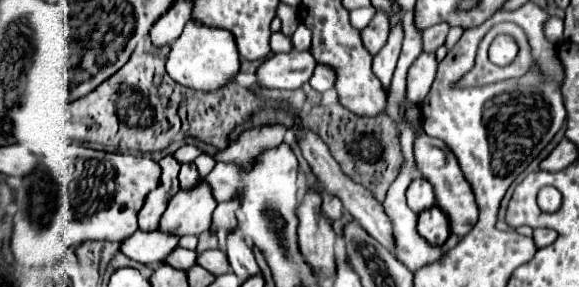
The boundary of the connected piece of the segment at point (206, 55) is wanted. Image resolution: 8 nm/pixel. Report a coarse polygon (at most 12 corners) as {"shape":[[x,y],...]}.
{"shape":[[186,23],[166,71],[204,93],[234,81],[240,57],[224,29]]}

